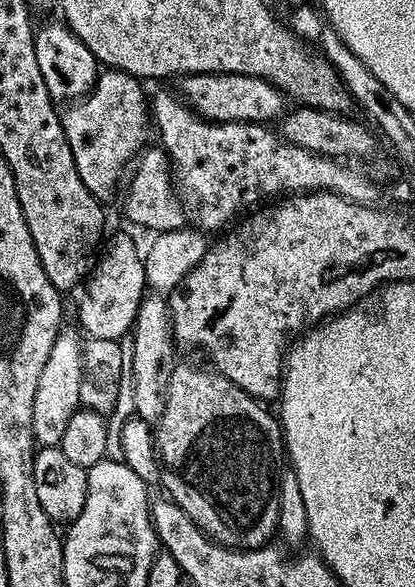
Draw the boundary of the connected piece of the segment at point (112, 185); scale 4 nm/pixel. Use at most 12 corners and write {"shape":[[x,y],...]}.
{"shape":[[107,68],[62,111],[81,184],[114,196],[148,145],[149,98]]}

